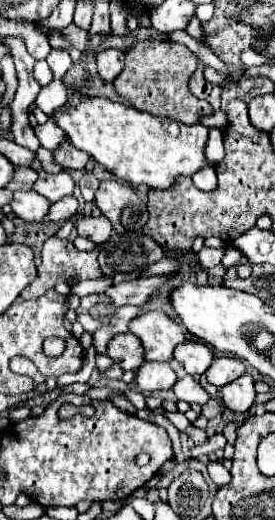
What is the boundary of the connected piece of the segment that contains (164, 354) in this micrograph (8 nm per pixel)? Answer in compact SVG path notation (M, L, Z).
M149 311L131 321L129 331L135 333L145 349L145 361L169 361L173 349L185 341L185 331L163 311Z

